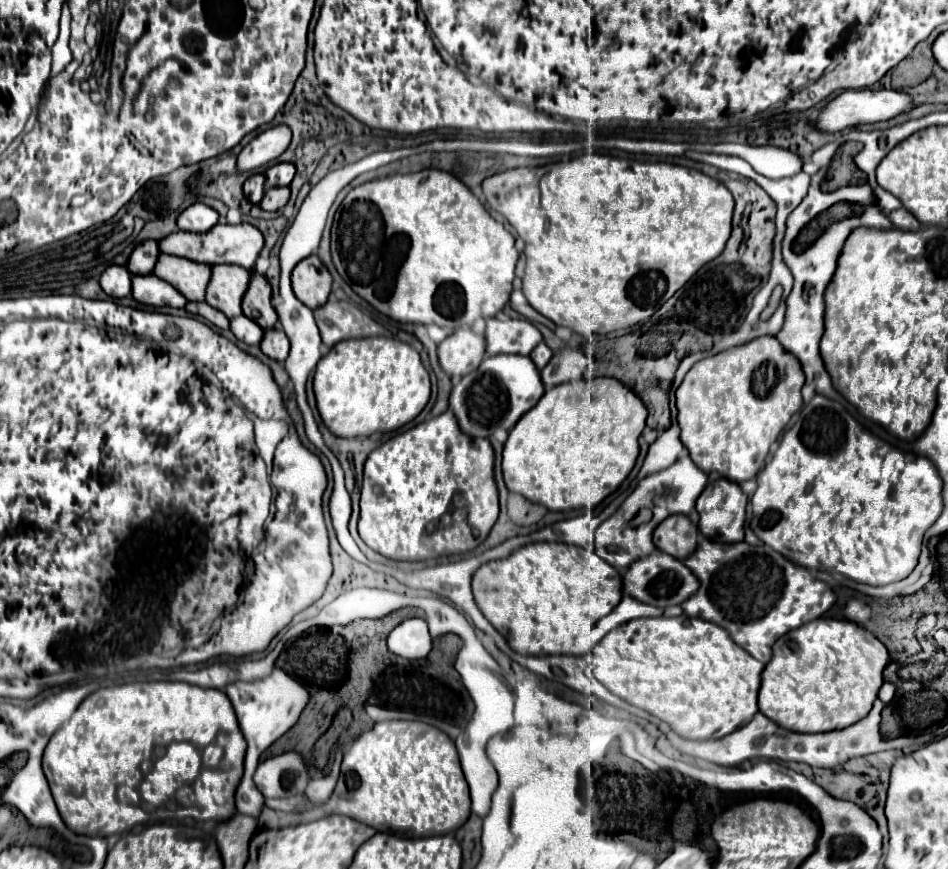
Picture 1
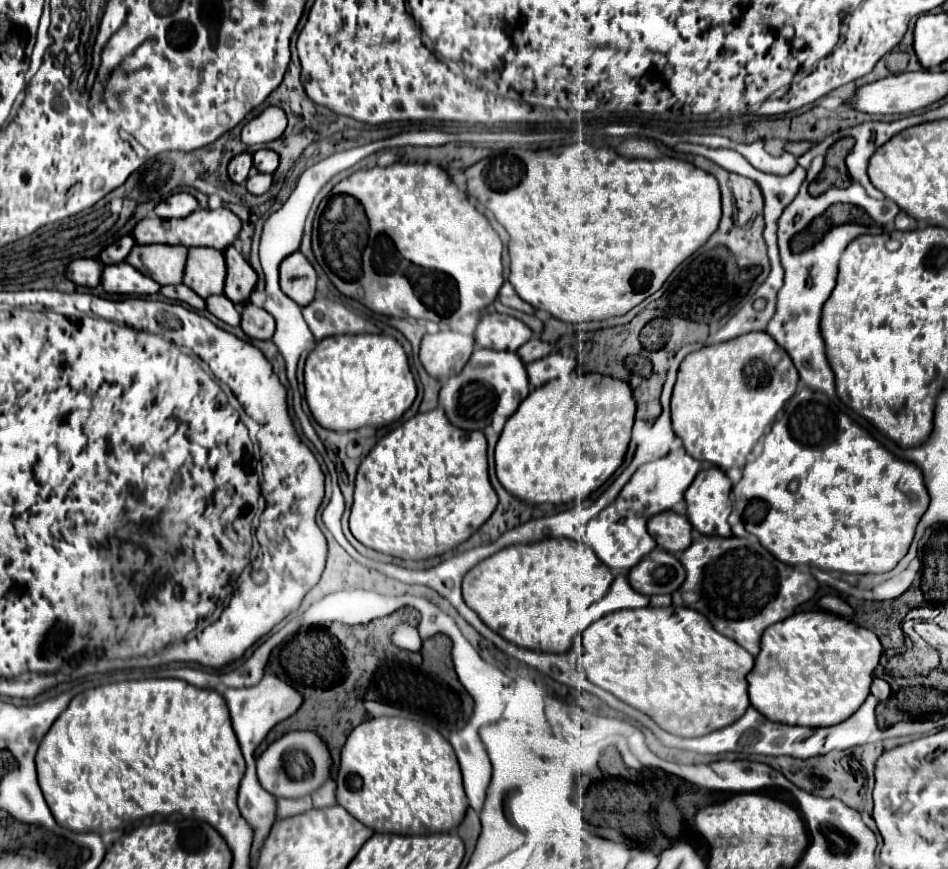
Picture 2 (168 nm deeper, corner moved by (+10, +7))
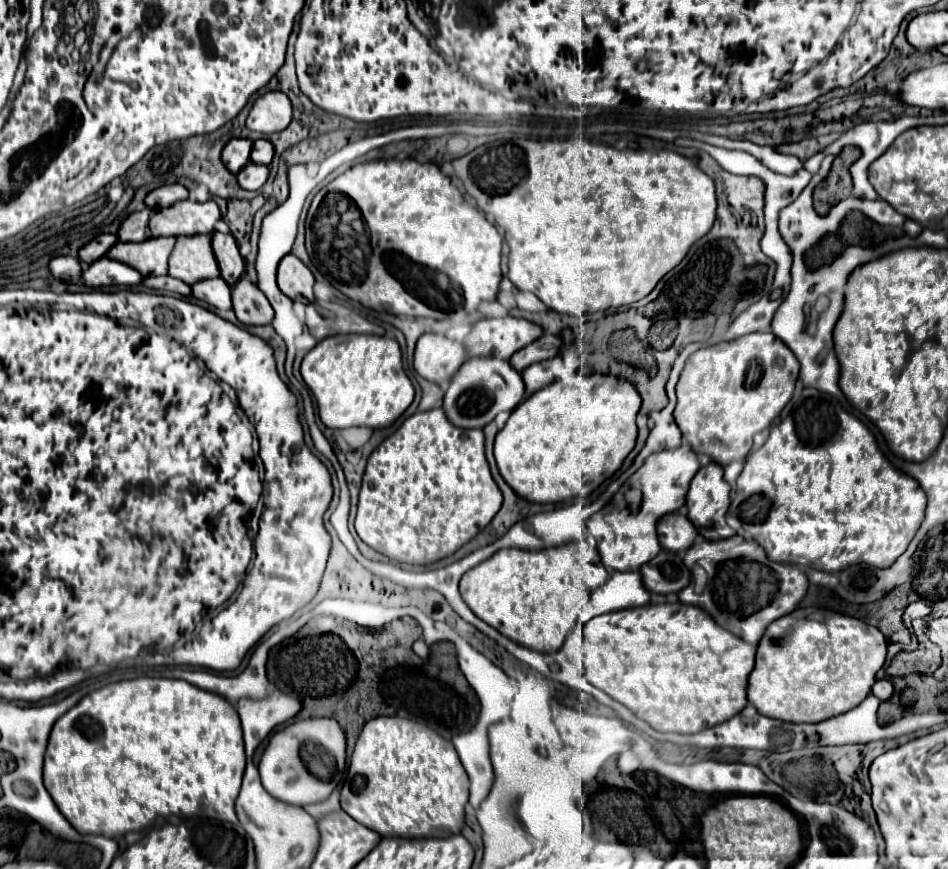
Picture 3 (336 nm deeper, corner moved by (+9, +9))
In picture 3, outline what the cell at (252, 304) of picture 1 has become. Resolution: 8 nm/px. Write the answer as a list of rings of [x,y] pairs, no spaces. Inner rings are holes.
[[[213,231],[211,233],[211,247],[213,247],[213,255],[217,259],[219,265],[219,273],[225,279],[227,285],[235,285],[237,279],[243,275],[243,257],[239,255],[235,237],[229,233],[219,233]]]

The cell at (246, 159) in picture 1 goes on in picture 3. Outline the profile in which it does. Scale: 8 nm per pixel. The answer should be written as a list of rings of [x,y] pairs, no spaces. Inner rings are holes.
[[[267,91],[253,103],[247,117],[247,127],[259,133],[277,133],[291,123],[291,117],[293,107],[289,97],[283,91]]]

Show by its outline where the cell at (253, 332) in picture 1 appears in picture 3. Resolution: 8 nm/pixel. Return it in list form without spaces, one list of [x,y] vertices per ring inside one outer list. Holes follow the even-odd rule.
[[[221,277],[201,279],[201,281],[191,285],[191,291],[197,299],[201,299],[213,307],[231,309],[231,289]]]

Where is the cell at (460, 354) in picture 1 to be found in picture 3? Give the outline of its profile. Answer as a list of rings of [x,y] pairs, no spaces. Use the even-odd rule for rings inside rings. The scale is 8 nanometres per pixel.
[[[425,333],[417,341],[413,367],[417,375],[431,383],[449,383],[461,363],[465,361],[465,347],[445,335]]]

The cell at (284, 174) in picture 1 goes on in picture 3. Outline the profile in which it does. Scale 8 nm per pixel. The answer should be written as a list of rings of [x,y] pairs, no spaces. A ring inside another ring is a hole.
[[[257,139],[253,143],[251,149],[251,161],[253,163],[261,163],[261,165],[269,165],[273,159],[273,145],[267,139]]]

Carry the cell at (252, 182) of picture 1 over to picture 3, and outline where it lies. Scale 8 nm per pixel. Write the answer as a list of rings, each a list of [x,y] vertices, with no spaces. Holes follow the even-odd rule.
[[[231,139],[221,153],[221,161],[231,173],[237,173],[241,167],[249,163],[249,153],[251,153],[251,141],[249,139]]]

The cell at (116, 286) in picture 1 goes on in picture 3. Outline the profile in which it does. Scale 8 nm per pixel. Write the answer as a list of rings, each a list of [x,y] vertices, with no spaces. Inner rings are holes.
[[[53,257],[49,261],[49,271],[55,279],[63,283],[79,283],[81,281],[81,263],[77,257]]]

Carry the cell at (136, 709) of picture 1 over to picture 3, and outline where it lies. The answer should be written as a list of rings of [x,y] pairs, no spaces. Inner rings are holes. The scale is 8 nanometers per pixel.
[[[139,677],[111,683],[85,695],[57,719],[45,753],[43,779],[55,805],[79,833],[121,837],[129,831],[145,829],[155,817],[171,815],[203,815],[237,823],[233,805],[239,795],[243,771],[241,723],[227,699],[181,679]]]

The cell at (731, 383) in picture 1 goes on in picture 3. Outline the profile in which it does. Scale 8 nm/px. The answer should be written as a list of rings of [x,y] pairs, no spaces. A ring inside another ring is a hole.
[[[749,333],[733,343],[703,347],[687,359],[685,369],[681,371],[681,379],[677,383],[675,421],[695,453],[707,453],[719,465],[743,461],[753,445],[753,435],[767,429],[791,401],[797,377],[799,363],[795,355],[773,333]],[[777,359],[783,359],[783,365],[777,365]]]

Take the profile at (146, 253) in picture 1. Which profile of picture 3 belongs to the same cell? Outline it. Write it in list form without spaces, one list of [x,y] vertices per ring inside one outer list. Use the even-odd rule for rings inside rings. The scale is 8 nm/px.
[[[99,235],[99,237],[95,237],[93,241],[89,241],[87,245],[83,245],[83,247],[79,249],[79,253],[77,253],[81,265],[85,267],[85,265],[93,263],[95,259],[103,257],[105,251],[107,251],[113,243],[117,243],[117,237],[115,237],[115,235]]]

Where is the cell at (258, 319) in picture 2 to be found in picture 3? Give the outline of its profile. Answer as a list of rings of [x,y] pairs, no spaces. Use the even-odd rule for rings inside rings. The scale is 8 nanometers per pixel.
[[[241,277],[231,287],[231,299],[233,299],[233,311],[243,325],[269,325],[271,323],[273,309],[265,293],[261,293],[255,283]]]

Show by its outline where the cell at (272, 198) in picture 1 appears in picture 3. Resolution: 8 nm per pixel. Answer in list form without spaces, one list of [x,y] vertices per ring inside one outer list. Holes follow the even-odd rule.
[[[247,163],[239,173],[237,173],[237,181],[243,189],[247,191],[257,191],[269,177],[269,169],[265,165],[257,165],[257,163]]]

